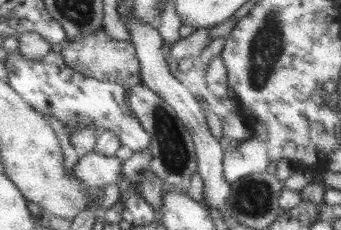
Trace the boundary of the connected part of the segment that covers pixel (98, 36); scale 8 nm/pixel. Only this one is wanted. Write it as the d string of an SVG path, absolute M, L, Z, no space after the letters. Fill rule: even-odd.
M100 29L89 36L77 36L73 40L65 39L61 44L60 54L66 64L87 77L94 77L99 81L112 81L122 85L126 90L142 83L141 65L131 41L115 41Z

